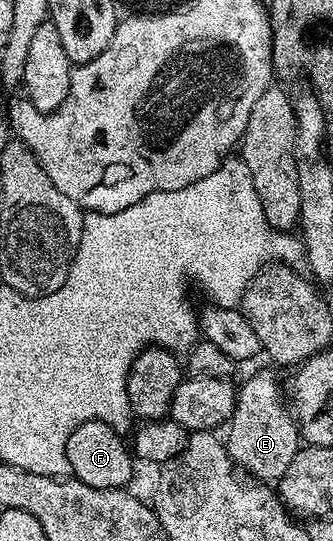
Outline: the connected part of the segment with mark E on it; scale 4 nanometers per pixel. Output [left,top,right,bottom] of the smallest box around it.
[227,372,302,482]

